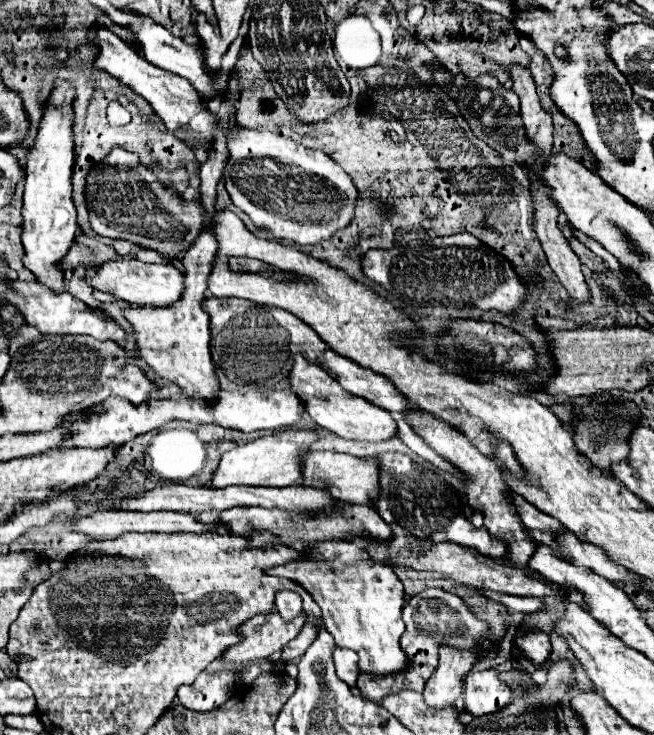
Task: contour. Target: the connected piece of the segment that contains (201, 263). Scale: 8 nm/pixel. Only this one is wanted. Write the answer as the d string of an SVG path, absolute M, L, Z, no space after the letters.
M203 230L195 240L191 250L183 258L185 266L185 296L171 304L169 308L145 308L145 306L127 306L123 316L131 322L137 338L133 358L145 360L161 378L167 378L181 386L187 396L205 396L207 400L215 400L219 394L219 382L215 376L215 366L209 352L209 316L203 312L201 302L207 290L207 278L211 272L213 256L217 252L217 240L213 230Z

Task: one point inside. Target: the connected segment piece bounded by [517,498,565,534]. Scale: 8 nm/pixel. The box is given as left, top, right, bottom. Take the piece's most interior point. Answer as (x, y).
(532, 518)

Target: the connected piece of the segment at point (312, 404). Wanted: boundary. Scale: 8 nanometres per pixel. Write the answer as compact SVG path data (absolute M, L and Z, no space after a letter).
M295 356L295 364L287 378L297 398L301 398L309 416L321 428L337 434L339 438L365 440L365 442L387 442L397 436L397 424L387 410L371 404L369 400L361 396L353 396L351 392L345 392L337 384L337 380L333 380L333 376L329 376L321 366L309 364L303 356Z

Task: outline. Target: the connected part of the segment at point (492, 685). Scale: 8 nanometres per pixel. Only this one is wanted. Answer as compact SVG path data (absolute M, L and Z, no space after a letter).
M473 670L465 678L465 696L467 712L473 716L485 716L495 714L497 710L507 706L513 696L513 690L499 678L497 670Z

